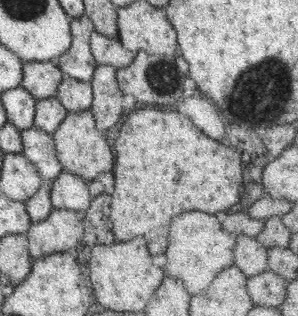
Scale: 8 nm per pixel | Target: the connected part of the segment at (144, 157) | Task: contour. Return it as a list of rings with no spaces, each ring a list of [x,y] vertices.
[[[152,106],[146,109],[135,109],[130,113],[115,139],[113,174],[115,177],[115,191],[110,203],[112,231],[119,242],[133,240],[139,235],[145,235],[153,227],[169,225],[173,215],[179,215],[189,209],[199,209],[215,214],[233,207],[243,187],[243,166],[237,150],[229,149],[211,137],[207,137],[201,129],[197,129],[185,114],[170,107],[158,110]]]

